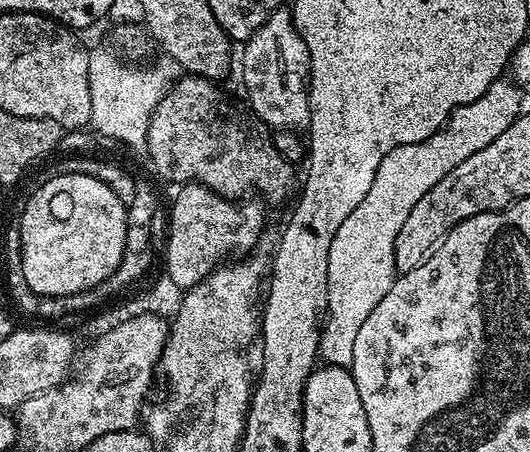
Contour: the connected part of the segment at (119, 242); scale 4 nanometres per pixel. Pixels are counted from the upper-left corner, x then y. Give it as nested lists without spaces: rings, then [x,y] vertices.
[[[58,172],[25,201],[21,209],[19,268],[31,293],[43,297],[78,293],[103,283],[119,267],[127,239],[126,206],[91,175]]]

